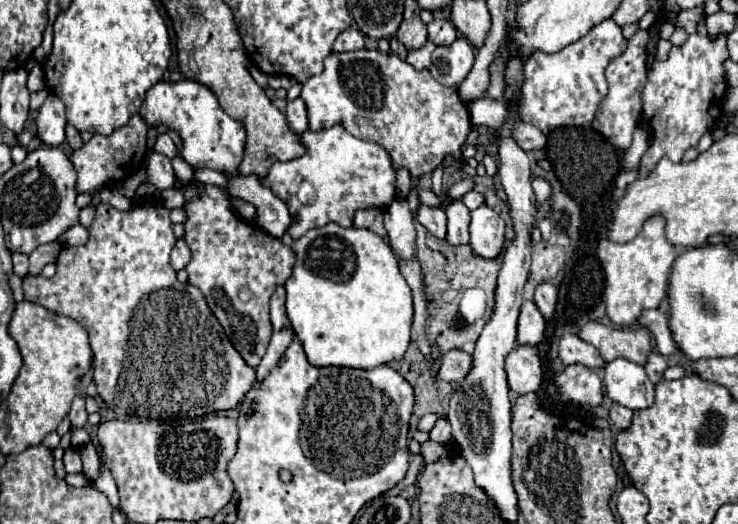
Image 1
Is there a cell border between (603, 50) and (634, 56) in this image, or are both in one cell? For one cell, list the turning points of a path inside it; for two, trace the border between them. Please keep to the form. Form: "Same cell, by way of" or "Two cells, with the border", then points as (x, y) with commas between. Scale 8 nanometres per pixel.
Two cells, with the border (591, 127), (602, 100), (604, 100), (609, 92), (609, 84), (605, 75), (606, 68), (610, 65), (610, 62), (624, 54), (627, 50), (629, 39)

